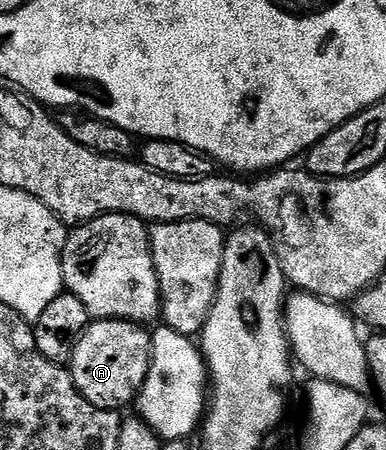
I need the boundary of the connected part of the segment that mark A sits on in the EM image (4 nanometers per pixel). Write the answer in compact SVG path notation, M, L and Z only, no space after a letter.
M92 320L72 355L70 371L78 390L94 406L124 410L139 397L152 365L152 337L147 327L130 320Z

